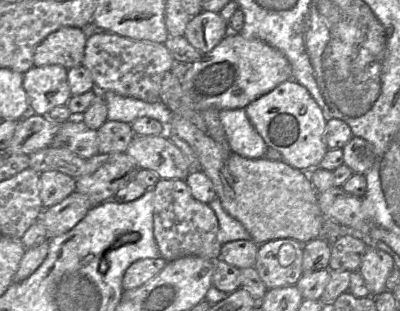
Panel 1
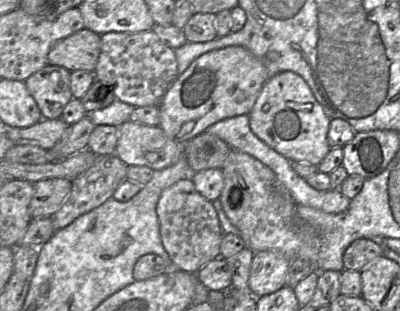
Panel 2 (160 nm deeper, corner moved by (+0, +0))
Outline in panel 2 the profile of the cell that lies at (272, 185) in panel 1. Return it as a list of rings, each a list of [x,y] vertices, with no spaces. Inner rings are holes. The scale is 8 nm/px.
[[[243,46],[206,52],[177,76],[161,99],[159,126],[171,139],[183,145],[220,120],[248,115],[268,79],[263,63]]]

